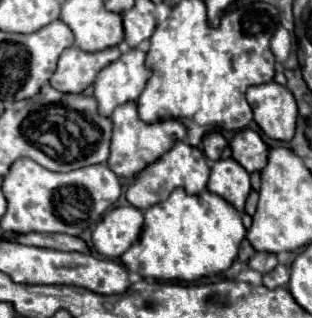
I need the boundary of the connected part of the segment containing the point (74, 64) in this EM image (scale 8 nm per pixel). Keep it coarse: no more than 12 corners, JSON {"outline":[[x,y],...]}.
{"outline":[[68,47],[50,85],[82,93],[98,71],[120,57],[118,47],[86,53]]}

